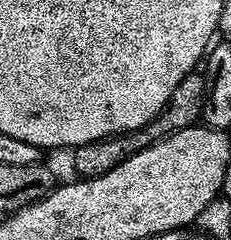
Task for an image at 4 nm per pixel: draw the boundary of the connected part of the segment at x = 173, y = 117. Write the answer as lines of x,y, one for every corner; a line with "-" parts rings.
198,70
189,72
184,78
184,82
180,82
180,86
176,86
172,98
166,104
166,109
151,124
146,124
135,132
126,132
122,136
110,136
106,140
88,142
84,146
73,149
72,156
74,156
74,168
78,171
77,175
82,178
89,178
108,174
108,170
120,166
120,162
132,158
132,154
152,146
157,140
163,140
165,136
171,136
172,133
185,128
195,127
201,121
202,110
207,107
207,104
208,85
205,75

